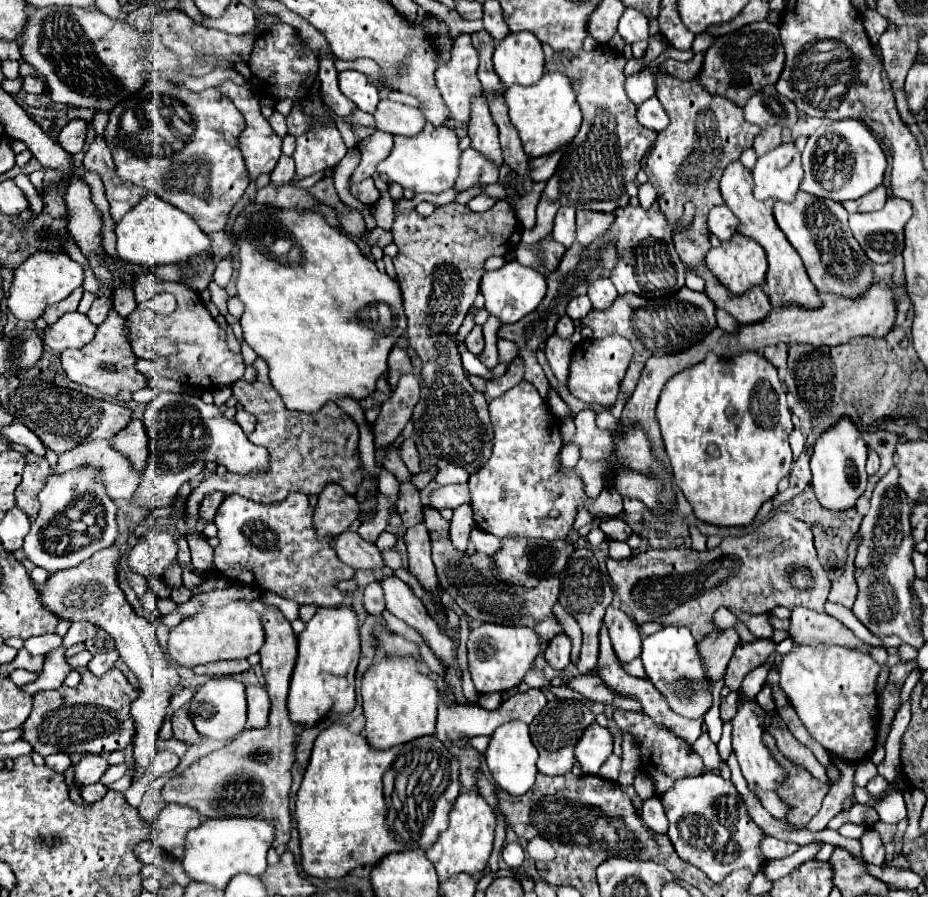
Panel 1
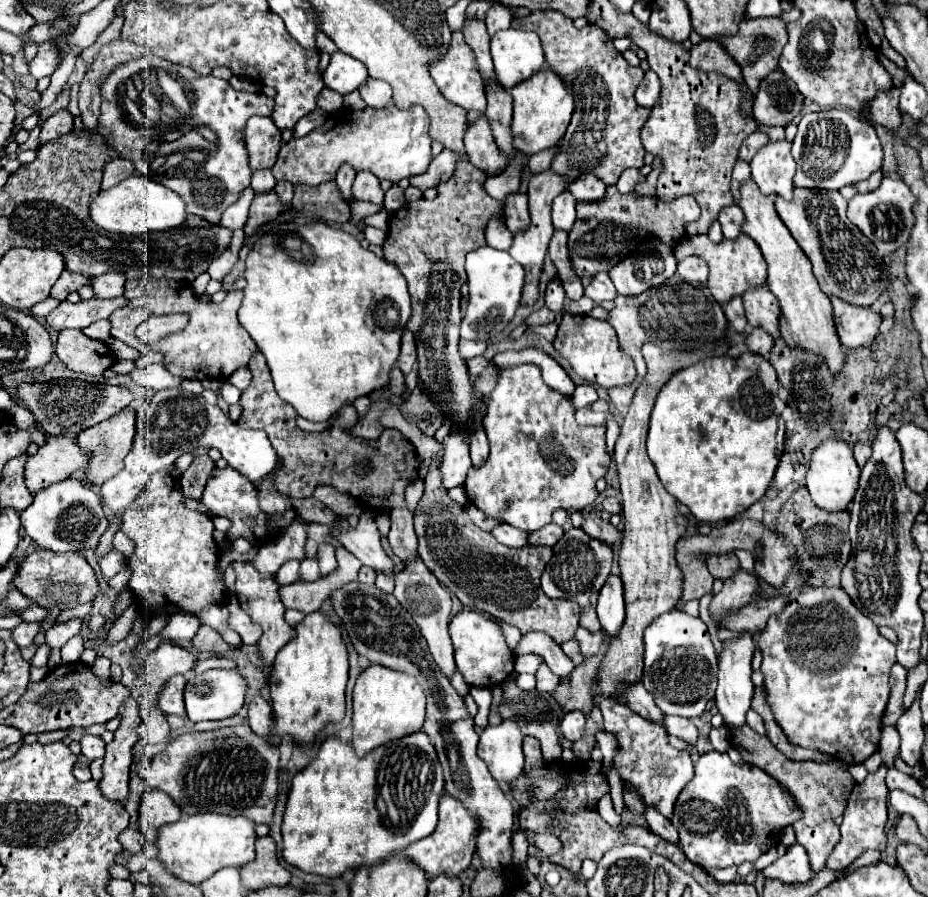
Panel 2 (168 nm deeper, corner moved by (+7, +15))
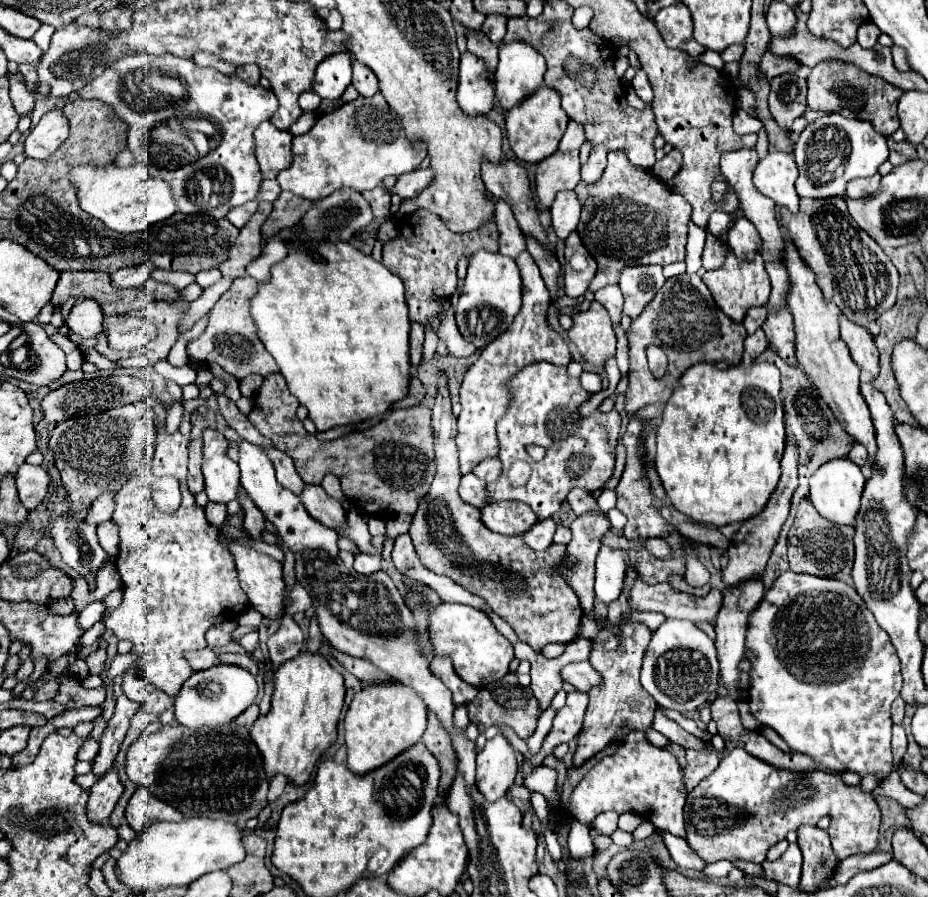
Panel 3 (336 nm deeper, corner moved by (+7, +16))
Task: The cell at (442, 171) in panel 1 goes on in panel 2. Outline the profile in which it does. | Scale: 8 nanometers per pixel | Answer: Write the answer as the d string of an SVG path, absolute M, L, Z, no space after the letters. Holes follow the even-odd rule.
M393 103L383 109L349 109L341 107L327 115L325 123L313 129L307 137L291 139L283 143L279 159L273 167L277 181L289 181L293 185L317 187L327 181L335 181L335 175L343 163L349 163L355 171L371 171L379 179L397 183L399 179L425 173L431 163L431 139L429 117L421 105L411 109L397 109Z

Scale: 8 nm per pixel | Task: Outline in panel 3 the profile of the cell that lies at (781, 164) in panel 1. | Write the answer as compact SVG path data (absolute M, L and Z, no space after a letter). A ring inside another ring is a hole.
M769 152L763 160L759 160L753 172L757 190L771 198L777 206L785 206L791 212L797 212L799 208L799 196L793 186L795 180L797 164L789 152Z

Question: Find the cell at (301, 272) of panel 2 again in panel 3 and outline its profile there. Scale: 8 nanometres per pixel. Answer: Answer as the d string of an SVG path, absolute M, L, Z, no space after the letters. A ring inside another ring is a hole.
M321 240L321 242L305 246L305 250L299 250L293 242L289 242L287 248L289 248L287 258L271 268L271 280L261 282L257 286L257 294L251 300L251 318L257 326L259 340L265 344L267 352L275 358L279 372L283 374L283 378L287 382L289 392L299 400L301 406L305 406L309 410L309 418L313 420L313 424L319 430L327 430L327 428L335 428L335 426L343 426L343 424L365 422L377 414L385 412L391 402L405 398L409 376L411 376L409 318L407 318L407 304L405 304L405 296L403 296L403 282L395 274L391 274L381 262L373 260L369 254L363 254L361 250L357 250L355 246L351 246L349 242L343 242L343 240L337 240L337 242Z

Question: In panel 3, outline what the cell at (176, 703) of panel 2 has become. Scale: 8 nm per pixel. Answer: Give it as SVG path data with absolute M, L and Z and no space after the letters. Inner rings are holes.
M157 404L155 408L157 418L157 438L155 438L155 458L153 458L153 474L155 476L177 476L181 482L183 502L177 512L165 514L153 502L153 492L139 484L139 478L129 478L123 488L117 492L117 504L113 512L113 520L119 524L119 554L115 566L121 574L123 582L123 602L117 610L109 614L105 620L105 628L111 630L117 638L127 638L133 642L131 654L135 654L141 664L133 664L129 672L143 672L155 688L169 694L171 698L177 696L183 682L191 676L191 666L183 658L185 650L199 650L205 646L205 632L221 624L225 620L235 620L247 608L247 596L239 586L237 570L233 556L229 550L219 542L219 530L205 520L205 510L195 504L195 496L187 490L187 444L189 440L183 438L179 432L165 436L163 422L165 422L165 406Z

